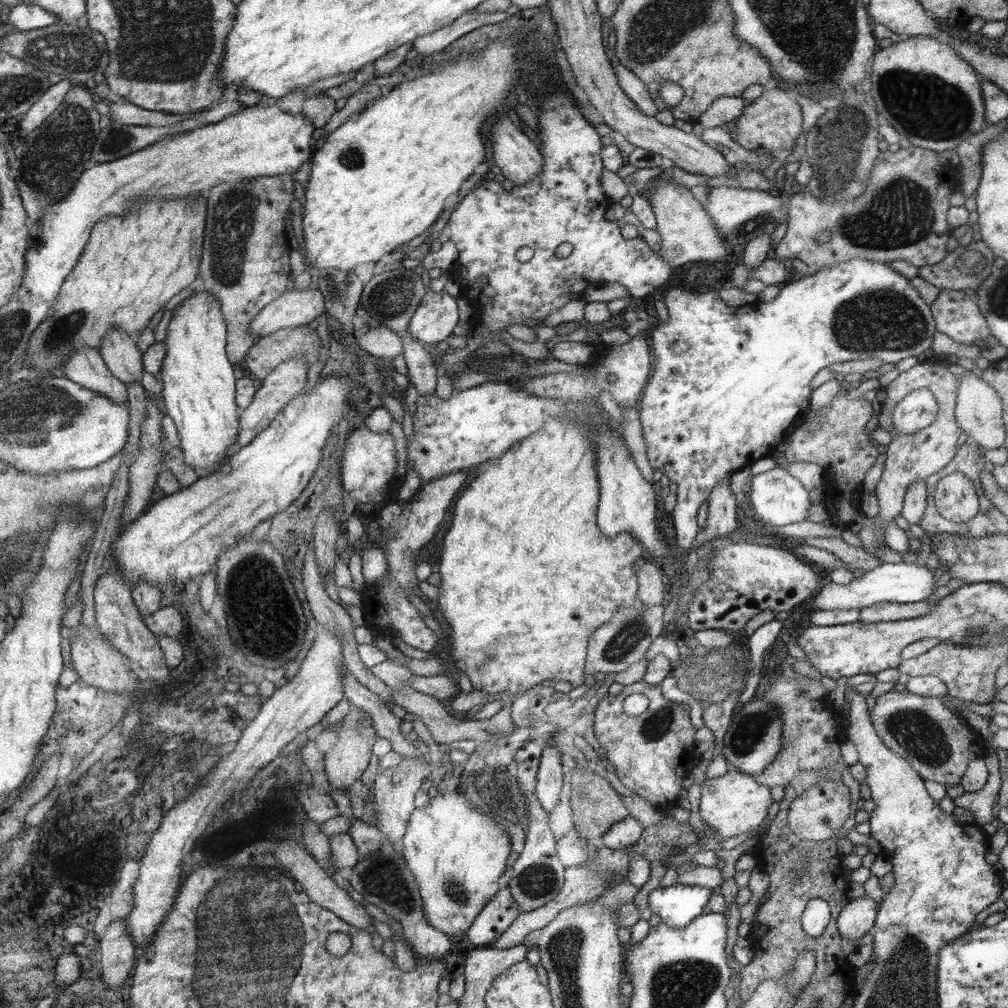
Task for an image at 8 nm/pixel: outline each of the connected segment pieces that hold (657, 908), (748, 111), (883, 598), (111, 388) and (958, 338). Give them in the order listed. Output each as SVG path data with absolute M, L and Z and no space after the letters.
M676 884L652 890L648 904L662 922L670 928L680 929L702 916L711 896L709 888Z
M770 85L750 104L746 104L743 113L735 120L735 129L730 131L732 140L746 150L767 150L771 152L770 174L782 168L790 156L795 140L802 132L802 108L792 100L786 91Z
M880 563L876 568L867 570L860 578L854 578L847 586L828 582L812 595L811 608L816 611L852 610L866 608L879 602L898 604L920 602L935 589L934 573L926 565L916 563Z
M85 345L78 347L64 363L63 374L64 377L79 382L92 392L119 401L119 404L128 400L126 384L108 371L102 355L96 348Z
M941 289L938 298L932 302L931 306L940 332L960 345L982 347L986 344L986 338L992 336L988 322L984 319L984 313L980 312L976 302L971 300L963 290Z

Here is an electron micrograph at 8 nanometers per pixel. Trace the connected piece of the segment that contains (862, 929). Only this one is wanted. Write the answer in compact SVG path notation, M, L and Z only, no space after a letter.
M864 895L848 901L843 912L836 918L836 927L841 938L861 939L875 927L877 918L878 904Z

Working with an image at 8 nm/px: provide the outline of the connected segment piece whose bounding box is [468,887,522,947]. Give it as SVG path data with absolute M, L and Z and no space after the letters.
M509 887L500 889L499 894L483 908L482 914L472 924L468 932L470 942L476 947L489 946L494 938L508 930L520 914L522 912L511 897Z

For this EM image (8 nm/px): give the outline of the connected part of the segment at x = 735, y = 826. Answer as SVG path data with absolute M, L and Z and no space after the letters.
M730 770L720 778L710 778L702 782L702 798L700 798L700 817L702 822L714 831L715 835L732 838L739 834L754 831L762 825L762 820L772 806L772 796L768 787L760 785L757 776L750 773Z

